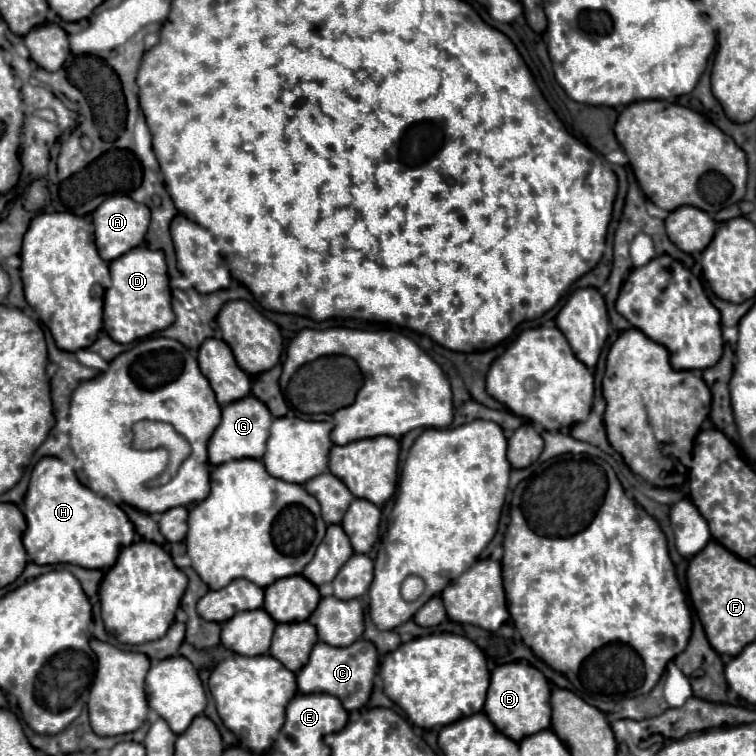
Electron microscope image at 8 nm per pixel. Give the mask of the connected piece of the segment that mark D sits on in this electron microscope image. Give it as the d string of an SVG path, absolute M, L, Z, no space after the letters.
M134 248L112 262L112 286L106 290L104 298L104 330L120 344L130 344L160 332L174 322L171 299L164 252Z

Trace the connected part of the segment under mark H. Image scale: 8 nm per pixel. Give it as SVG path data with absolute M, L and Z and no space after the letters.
M42 458L30 476L24 500L26 532L24 548L32 562L44 564L76 564L90 570L108 570L114 566L120 548L134 540L134 526L128 516L108 500L82 486L74 470L58 458Z

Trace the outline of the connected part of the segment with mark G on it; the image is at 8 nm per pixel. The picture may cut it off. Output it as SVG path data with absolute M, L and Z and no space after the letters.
M254 396L242 398L242 402L232 402L230 406L222 408L222 422L214 430L210 444L208 444L208 460L212 466L218 466L228 460L242 460L242 458L254 458L260 460L264 456L264 448L268 442L272 424L270 410Z

